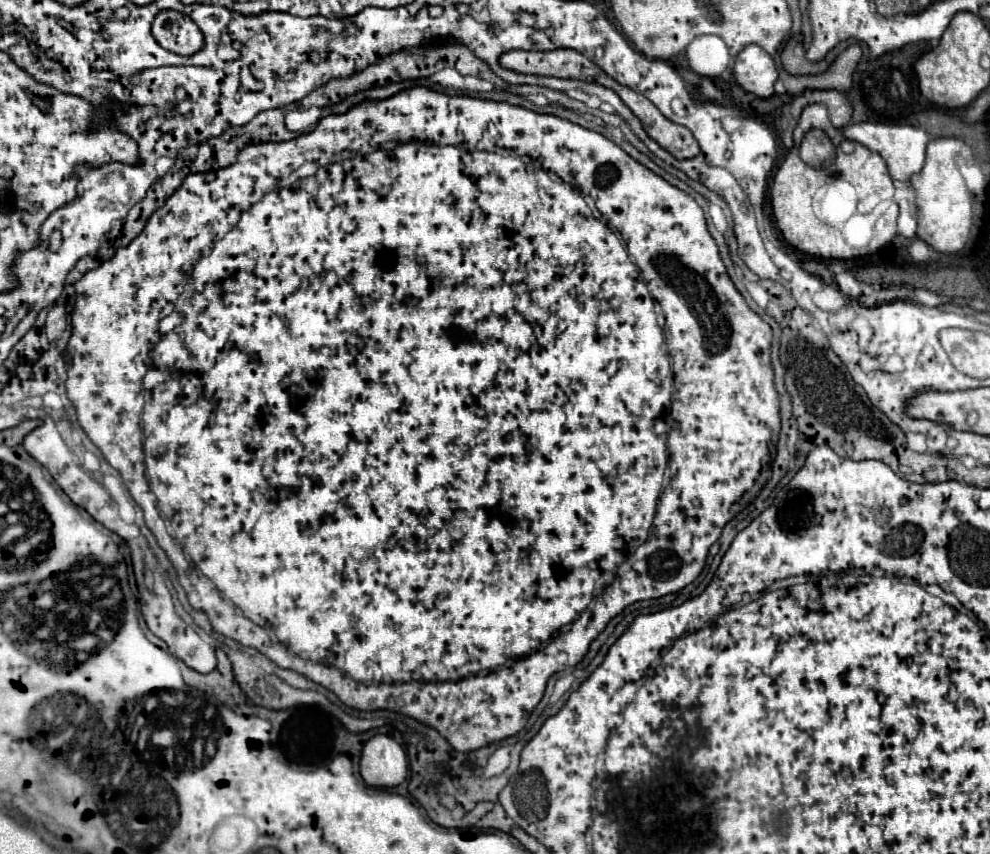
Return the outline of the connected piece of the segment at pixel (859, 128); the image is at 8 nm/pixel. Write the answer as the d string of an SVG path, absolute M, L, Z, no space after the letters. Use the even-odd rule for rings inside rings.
M867 121L867 123L855 123L855 125L845 127L843 135L849 141L857 141L857 143L869 147L871 151L879 153L885 159L891 177L897 179L897 181L909 181L911 175L919 173L923 169L923 165L925 165L925 145L929 143L929 135L919 127Z

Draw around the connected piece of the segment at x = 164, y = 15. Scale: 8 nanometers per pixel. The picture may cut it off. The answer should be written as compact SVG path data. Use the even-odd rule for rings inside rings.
M161 11L153 21L153 37L157 43L177 55L195 55L203 45L203 33L183 13Z

